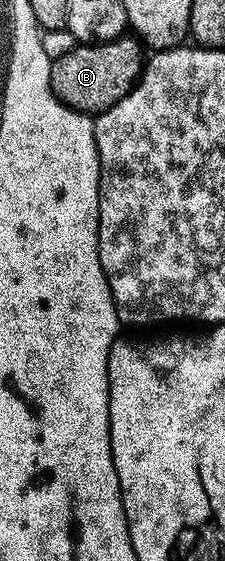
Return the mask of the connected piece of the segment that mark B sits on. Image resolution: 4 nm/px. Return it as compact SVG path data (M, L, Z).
M123 37L110 43L78 45L66 57L50 64L50 88L66 107L82 115L97 117L120 105L136 86L144 70L144 47L137 38Z

